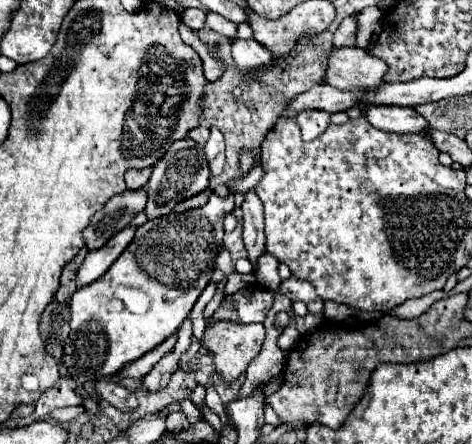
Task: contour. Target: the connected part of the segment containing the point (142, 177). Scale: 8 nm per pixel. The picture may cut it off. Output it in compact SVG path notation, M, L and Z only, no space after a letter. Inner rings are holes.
M146 167L146 169L128 169L126 173L126 185L128 189L140 189L148 183L148 177L152 173L152 167Z

